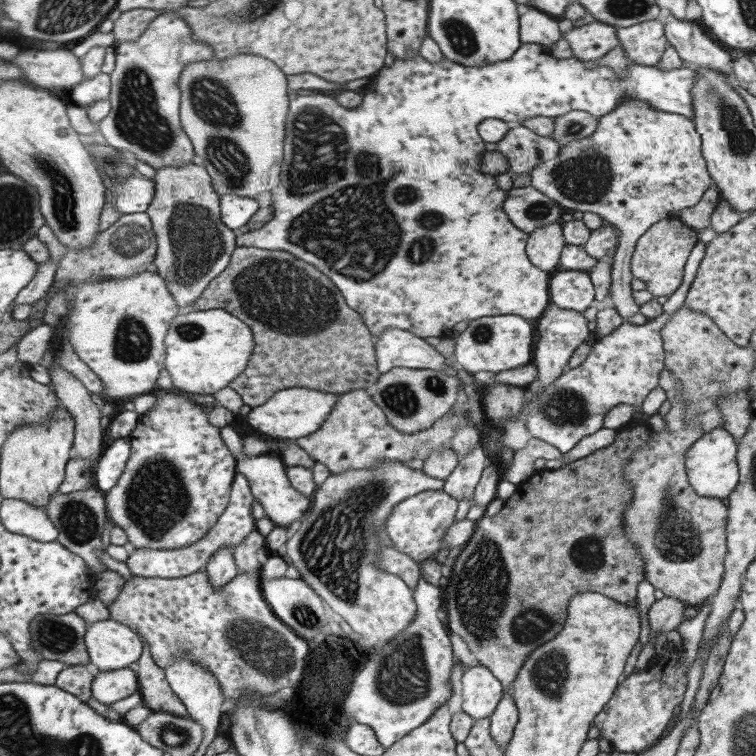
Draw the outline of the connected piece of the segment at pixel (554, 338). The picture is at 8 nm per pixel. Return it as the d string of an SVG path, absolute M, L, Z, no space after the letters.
M551 302L550 307L547 308L536 325L536 330L539 331L539 340L536 340L533 364L539 369L539 378L528 388L530 395L539 394L567 371L567 365L569 365L572 354L587 340L587 336L592 332L589 324L591 321L587 320L582 313L577 313L574 309L559 307Z

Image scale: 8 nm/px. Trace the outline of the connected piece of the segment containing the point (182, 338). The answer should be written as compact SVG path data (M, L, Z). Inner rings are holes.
M226 309L181 312L166 336L166 370L173 386L182 393L213 395L246 372L254 348L253 329Z

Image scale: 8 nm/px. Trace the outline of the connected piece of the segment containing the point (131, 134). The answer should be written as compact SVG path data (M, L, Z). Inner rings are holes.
M169 11L155 18L137 41L115 44L115 68L110 101L112 111L100 122L106 142L121 151L131 152L153 168L191 164L196 150L185 132L180 115L183 71L192 62L213 60L215 49L195 40L192 26L179 13Z

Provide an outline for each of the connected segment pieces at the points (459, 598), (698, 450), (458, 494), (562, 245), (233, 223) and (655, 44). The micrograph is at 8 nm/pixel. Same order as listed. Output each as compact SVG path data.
M644 421L635 422L629 426L625 424L623 429L618 432L617 438L612 445L595 451L586 456L585 459L579 459L562 465L549 465L546 469L532 475L532 477L519 484L517 490L505 501L504 507L493 517L481 517L477 521L475 534L461 553L452 562L452 571L449 575L449 583L445 586L446 623L451 632L458 634L467 644L471 653L483 664L490 668L499 680L505 685L506 693L513 691L514 680L518 678L519 671L522 670L530 654L543 646L549 640L553 640L565 626L568 619L568 608L571 599L582 592L602 593L611 597L613 600L630 604L635 602L635 588L637 584L646 578L646 565L639 556L635 543L630 540L626 533L625 512L635 496L635 487L626 479L626 464L632 460L635 451L641 448L648 441L649 426Z
M723 427L713 428L711 432L703 433L691 444L685 452L685 465L689 483L699 496L728 498L738 481L736 442Z
M481 444L476 446L473 452L460 459L455 472L448 476L444 490L457 500L469 500L472 504L475 503L476 486L490 463Z
M559 220L531 233L526 252L537 268L555 274L560 270L562 253L567 246L566 237L563 236L563 222Z
M236 194L221 197L222 219L229 228L245 226L259 212L259 202L254 198Z
M657 19L630 27L617 27L621 47L631 60L643 66L656 66L667 45L664 25Z

